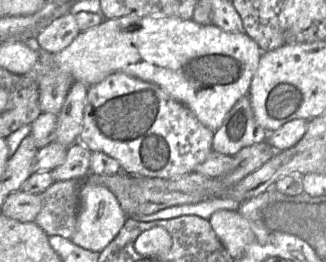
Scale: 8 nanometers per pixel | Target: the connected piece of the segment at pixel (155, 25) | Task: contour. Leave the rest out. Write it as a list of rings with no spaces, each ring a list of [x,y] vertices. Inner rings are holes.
[[[126,16],[115,19],[103,19],[102,23],[98,26],[86,31],[81,31],[66,48],[50,56],[50,66],[47,67],[54,67],[58,70],[68,73],[72,76],[73,81],[82,82],[87,87],[101,82],[107,76],[116,72],[123,72],[131,77],[154,83],[160,86],[172,98],[185,105],[204,126],[214,132],[221,126],[226,114],[232,108],[235,102],[242,96],[246,94],[248,95],[250,83],[257,70],[262,53],[263,52],[258,47],[257,43],[252,40],[245,32],[230,33],[213,24],[198,24],[192,19],[180,20],[177,18],[169,18],[165,16]]]

